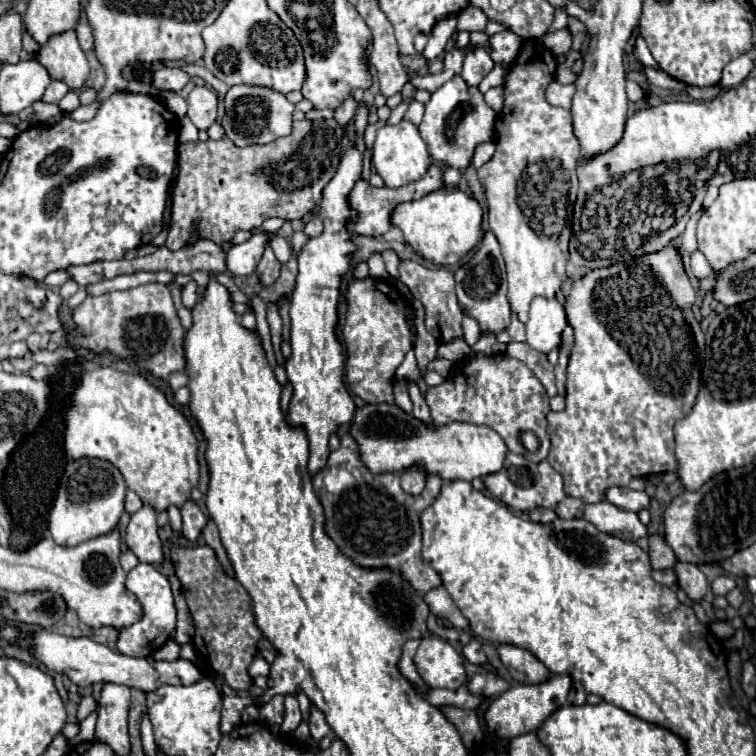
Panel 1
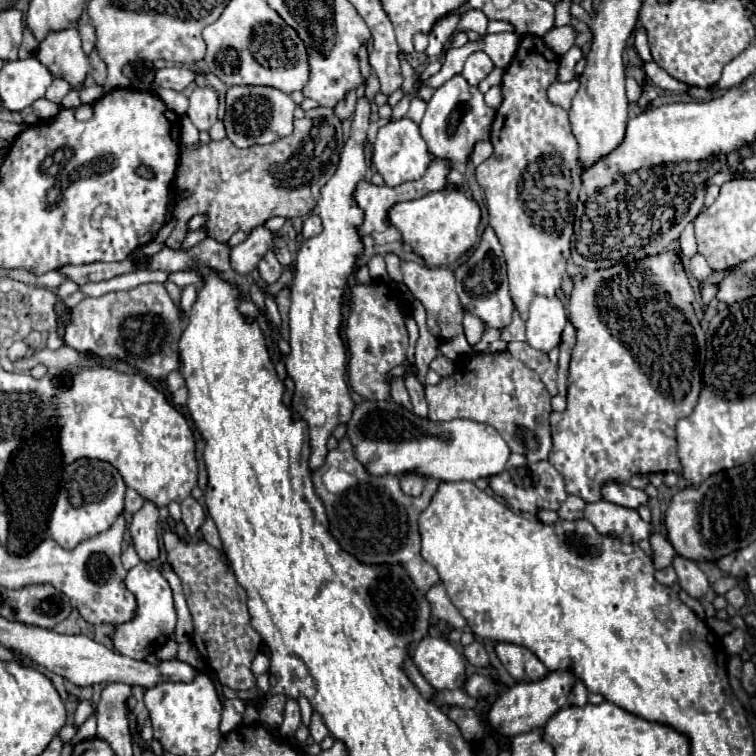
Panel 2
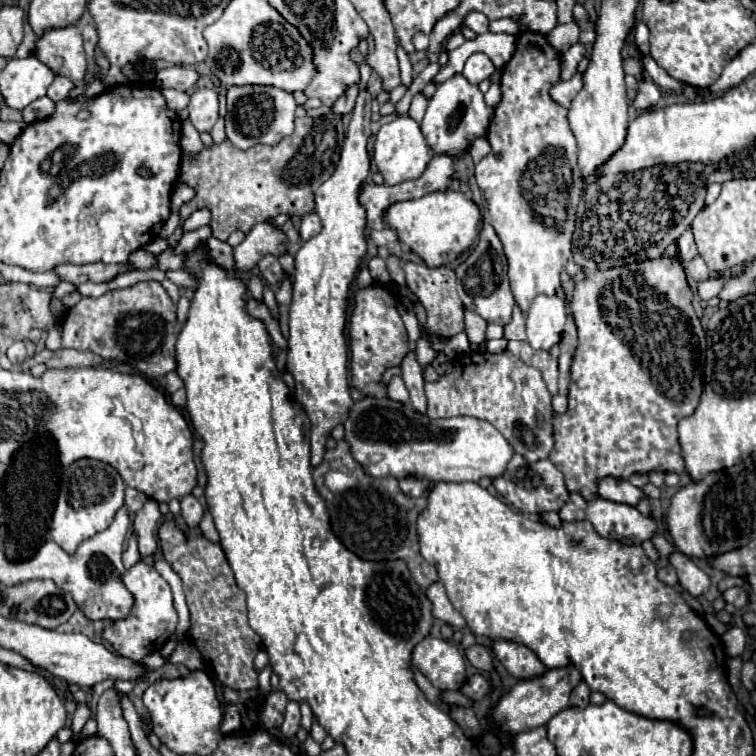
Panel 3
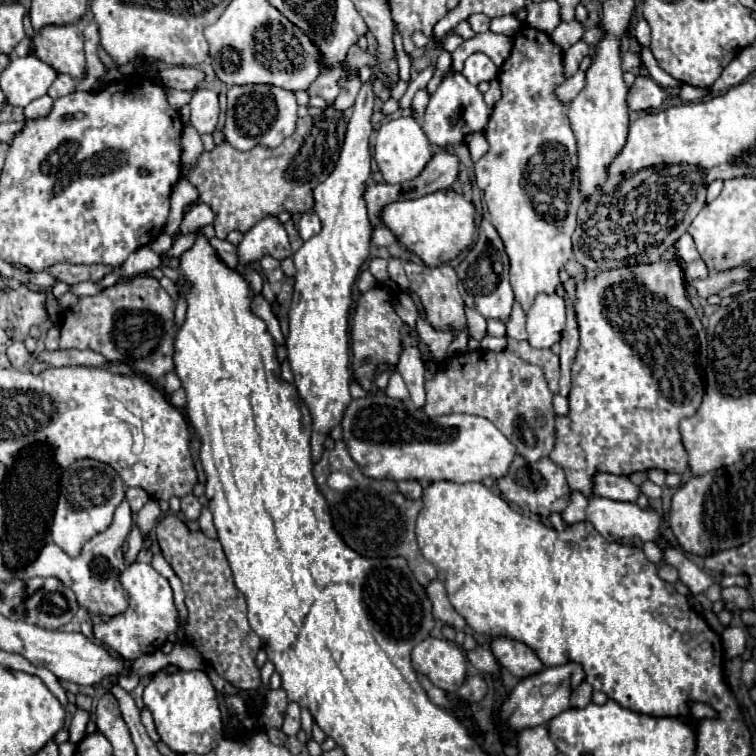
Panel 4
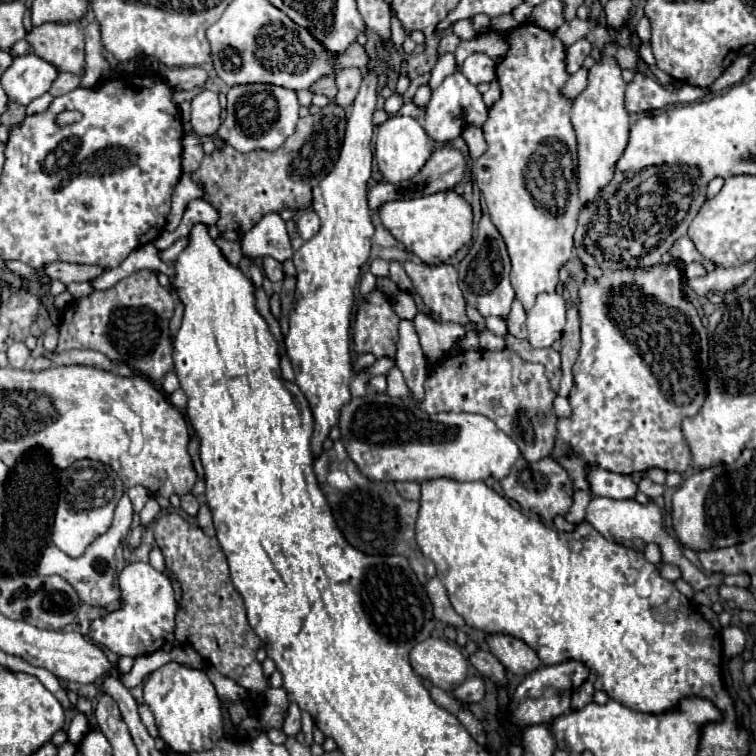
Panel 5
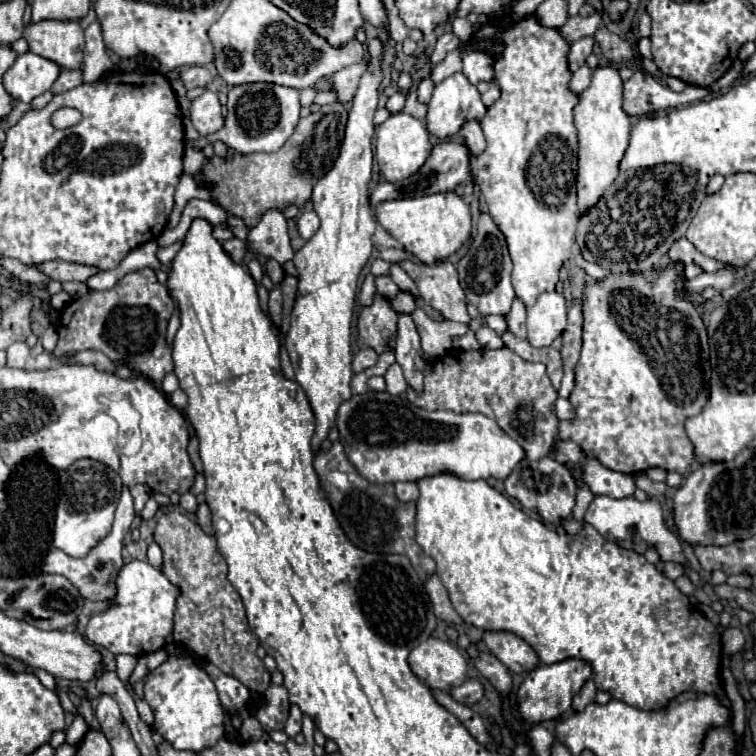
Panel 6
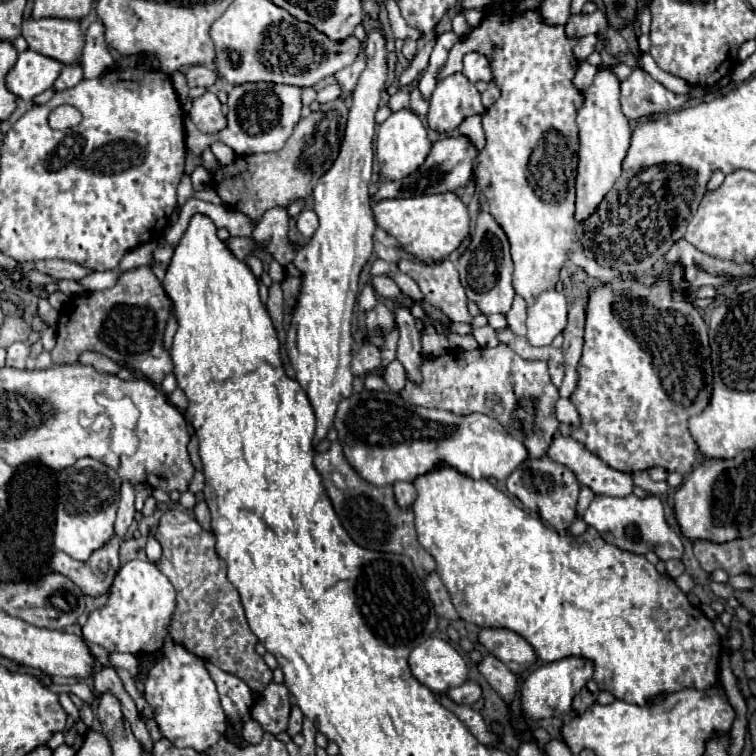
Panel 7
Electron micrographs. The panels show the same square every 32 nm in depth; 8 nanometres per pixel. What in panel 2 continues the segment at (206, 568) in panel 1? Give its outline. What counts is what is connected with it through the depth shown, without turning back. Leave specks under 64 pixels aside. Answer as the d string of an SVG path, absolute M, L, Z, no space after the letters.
M176 532L164 534L164 548L172 570L182 580L184 596L194 620L192 642L200 656L214 668L218 680L232 690L248 690L256 684L256 676L250 672L254 656L260 652L262 638L250 624L246 590L236 582L234 572L224 564L220 552L204 540L180 542Z

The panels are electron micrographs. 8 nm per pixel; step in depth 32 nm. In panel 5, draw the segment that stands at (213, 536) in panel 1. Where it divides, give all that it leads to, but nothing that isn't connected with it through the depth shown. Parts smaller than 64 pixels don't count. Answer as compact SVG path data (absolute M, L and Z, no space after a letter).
M204 504L200 506L200 512L198 512L198 526L204 530L204 534L208 536L214 536L216 530L214 530L214 524L212 524L212 514L210 514L210 508Z

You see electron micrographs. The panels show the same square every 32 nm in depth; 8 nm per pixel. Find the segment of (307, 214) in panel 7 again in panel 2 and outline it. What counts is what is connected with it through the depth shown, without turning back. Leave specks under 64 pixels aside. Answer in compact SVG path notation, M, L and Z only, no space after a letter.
M312 214L310 218L306 218L306 220L304 220L304 228L302 228L302 234L304 234L304 238L306 238L306 240L308 240L308 238L312 238L312 236L316 236L316 234L320 234L320 230L322 230L322 222L320 222L320 216Z

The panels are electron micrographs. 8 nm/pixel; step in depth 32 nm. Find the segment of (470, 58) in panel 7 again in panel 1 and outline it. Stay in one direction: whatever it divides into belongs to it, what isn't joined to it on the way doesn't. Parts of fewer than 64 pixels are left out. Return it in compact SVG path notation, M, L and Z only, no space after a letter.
M474 48L466 54L464 66L462 66L462 78L468 86L478 86L480 80L494 68L494 62L490 54L484 48Z

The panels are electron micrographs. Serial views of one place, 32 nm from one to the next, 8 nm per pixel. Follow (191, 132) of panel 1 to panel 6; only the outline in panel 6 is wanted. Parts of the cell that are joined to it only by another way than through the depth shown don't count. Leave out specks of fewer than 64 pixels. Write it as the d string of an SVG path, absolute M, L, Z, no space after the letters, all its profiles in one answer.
M186 142L186 150L184 150L184 172L190 174L190 176L196 174L200 170L202 162L204 162L204 154L198 148L194 148L190 142Z

